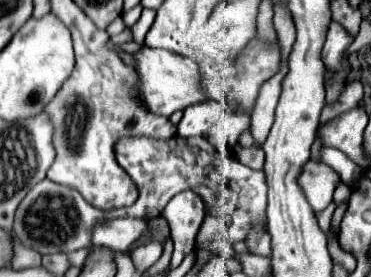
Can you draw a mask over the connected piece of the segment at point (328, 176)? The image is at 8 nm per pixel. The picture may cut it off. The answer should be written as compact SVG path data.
M306 161L298 177L298 185L302 187L306 201L316 213L328 207L338 181L340 179L336 171L332 171L324 163L314 163L314 161Z

